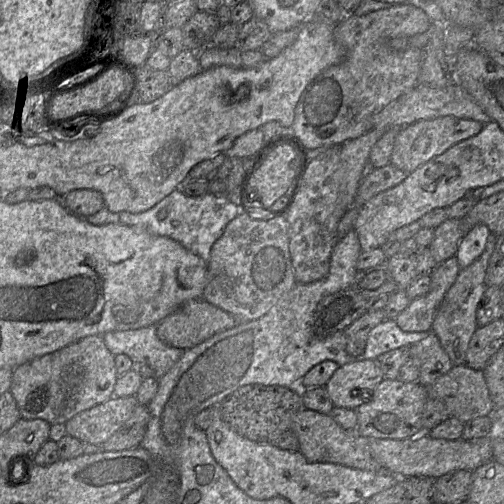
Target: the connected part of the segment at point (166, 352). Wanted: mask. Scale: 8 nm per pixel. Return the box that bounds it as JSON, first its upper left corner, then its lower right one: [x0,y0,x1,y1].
[102,325,185,379]

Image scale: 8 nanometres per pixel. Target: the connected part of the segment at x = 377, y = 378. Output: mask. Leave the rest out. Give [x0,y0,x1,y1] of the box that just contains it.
[324,359,383,410]

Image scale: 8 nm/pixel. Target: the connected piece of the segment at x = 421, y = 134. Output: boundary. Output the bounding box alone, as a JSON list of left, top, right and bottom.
[390,116,484,174]

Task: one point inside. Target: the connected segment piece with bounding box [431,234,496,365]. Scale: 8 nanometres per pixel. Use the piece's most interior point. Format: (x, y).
(454, 323)

